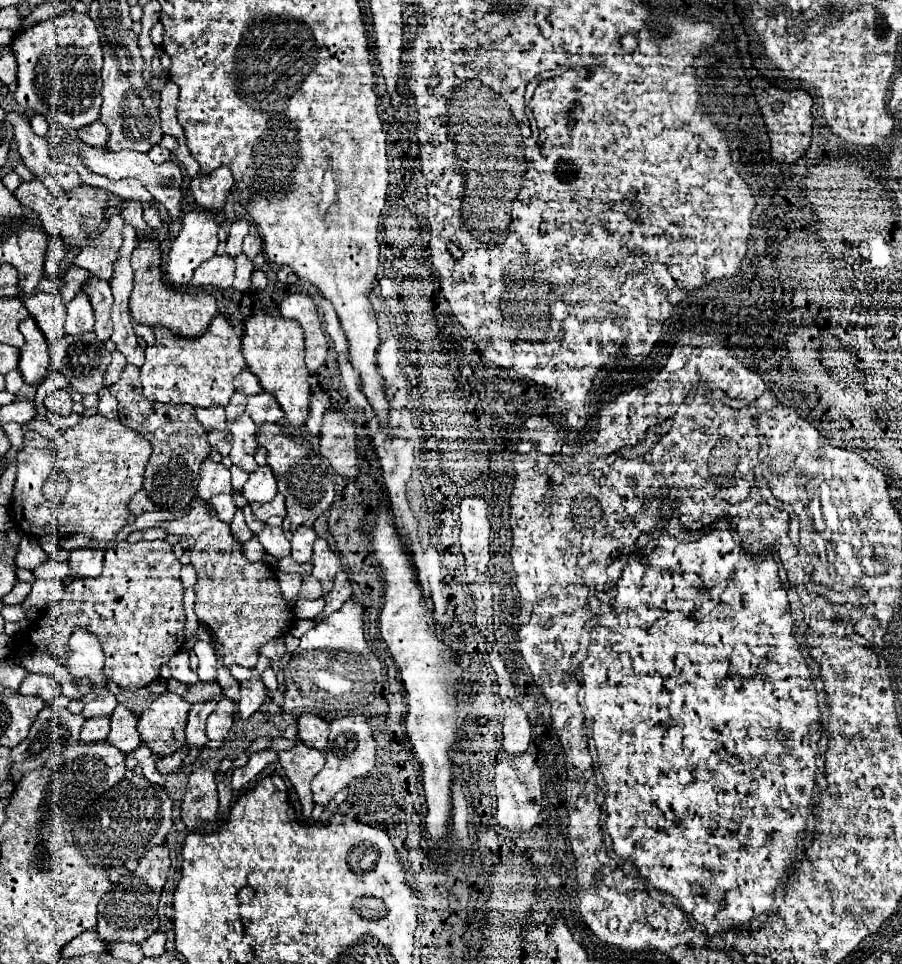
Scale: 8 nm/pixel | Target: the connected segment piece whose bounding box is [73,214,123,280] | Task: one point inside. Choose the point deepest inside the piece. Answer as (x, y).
(97, 257)

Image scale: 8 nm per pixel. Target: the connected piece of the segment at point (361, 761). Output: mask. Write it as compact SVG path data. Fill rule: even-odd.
M345 716L345 718L335 718L329 726L329 744L325 748L325 766L323 770L313 778L311 788L313 788L313 800L315 804L327 806L329 800L343 788L349 786L351 780L367 776L369 770L375 766L375 738L373 732L367 724L367 720L357 720L357 716Z

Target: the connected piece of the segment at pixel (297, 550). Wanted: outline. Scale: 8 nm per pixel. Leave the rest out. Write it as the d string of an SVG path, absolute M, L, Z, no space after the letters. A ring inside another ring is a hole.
M303 526L303 528L299 528L299 532L293 532L293 536L291 536L291 556L297 562L311 562L315 538L317 536L315 536L311 526Z

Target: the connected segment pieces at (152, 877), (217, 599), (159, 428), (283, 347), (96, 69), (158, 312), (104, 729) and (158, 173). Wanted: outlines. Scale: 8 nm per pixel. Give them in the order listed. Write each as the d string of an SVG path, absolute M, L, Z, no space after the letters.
M145 854L139 860L135 872L121 876L119 882L111 886L111 890L99 902L99 916L97 916L97 934L103 942L133 942L141 944L159 930L159 916L157 904L163 890L167 876L165 876L165 862L157 854Z
M195 498L179 518L165 520L163 530L167 534L183 534L185 530L185 534L195 538L191 552L191 564L197 570L195 614L199 624L207 626L221 644L219 660L227 668L233 664L255 668L259 650L275 636L283 636L293 628L293 604L283 600L275 572L263 562L249 562L243 546L233 540L229 526L217 514L209 514L211 510L209 502Z
M127 364L121 372L121 378L109 386L111 394L119 402L119 420L129 428L137 430L153 446L153 454L145 468L143 490L159 510L179 512L183 510L197 492L199 466L209 456L211 446L207 442L205 428L195 420L195 408L189 404L159 404L143 396L139 382L139 368Z
M263 312L253 314L245 322L245 332L241 340L243 358L247 362L247 368L259 378L265 392L271 392L281 410L285 412L283 422L291 428L303 428L305 420L309 416L309 374L305 368L305 342L303 342L303 330L295 320L283 320L281 316L267 316Z
M71 12L19 30L11 42L11 50L17 58L15 100L21 110L43 114L59 128L69 130L79 130L99 120L103 52L89 14Z
M153 238L141 240L141 244L133 250L131 268L135 272L135 284L133 284L133 292L129 298L131 318L137 324L145 324L151 328L167 326L173 334L179 334L181 338L197 338L199 334L207 330L211 320L217 316L215 298L205 292L195 292L193 296L193 294L179 292L179 290L165 286L161 280L161 256L163 256L161 246Z
M109 718L85 720L79 742L101 742L107 738L107 732L109 732Z
M83 144L83 148L79 150L79 156L81 156L83 164L89 168L89 172L101 174L101 176L105 176L109 180L125 180L125 178L139 180L153 194L153 198L163 204L163 208L167 210L167 214L171 218L179 216L179 212L181 212L181 182L183 182L183 174L181 174L181 168L175 162L155 164L143 152L135 152L135 150L111 152L109 148L95 148L95 146L89 146L89 144Z

